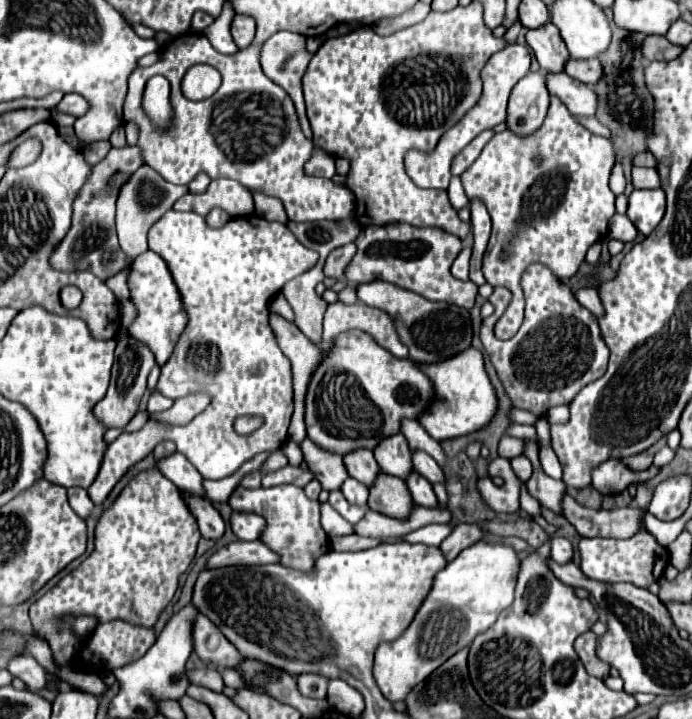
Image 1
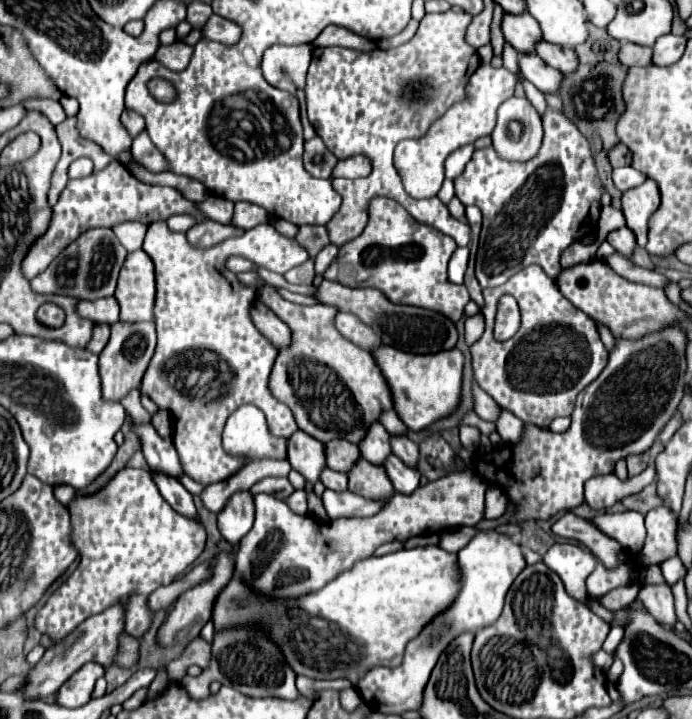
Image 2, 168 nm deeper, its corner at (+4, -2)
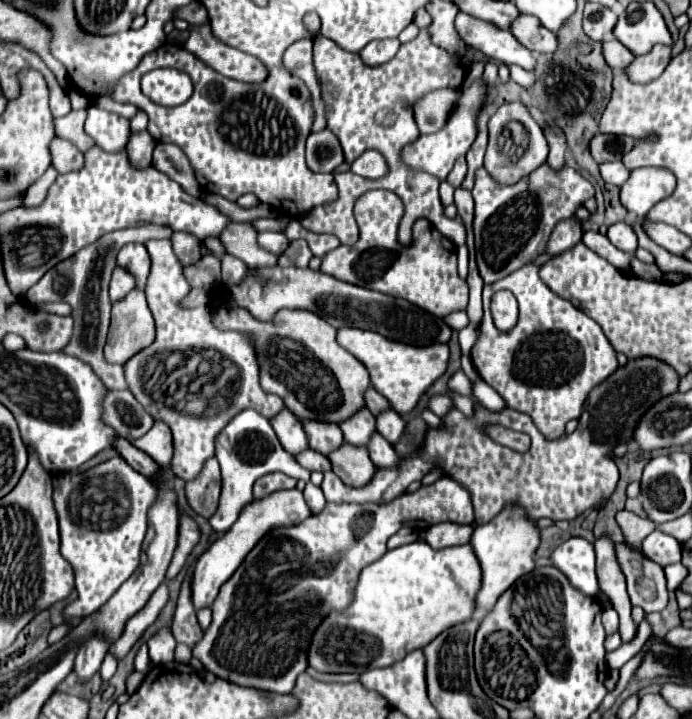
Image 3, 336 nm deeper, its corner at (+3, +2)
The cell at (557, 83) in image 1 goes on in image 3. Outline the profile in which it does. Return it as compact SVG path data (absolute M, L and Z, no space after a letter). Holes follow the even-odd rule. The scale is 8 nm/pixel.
M458 12L456 16L456 32L464 42L480 50L486 58L504 62L504 64L518 64L526 70L534 68L534 54L524 48L508 30L500 30L498 26L492 26L490 22L472 18L470 14Z

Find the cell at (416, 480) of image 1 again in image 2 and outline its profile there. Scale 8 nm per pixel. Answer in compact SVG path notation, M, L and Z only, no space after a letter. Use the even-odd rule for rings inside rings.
M397 456L387 458L385 470L389 480L393 482L393 488L399 494L411 494L415 488L419 488L419 472L415 468L405 466Z

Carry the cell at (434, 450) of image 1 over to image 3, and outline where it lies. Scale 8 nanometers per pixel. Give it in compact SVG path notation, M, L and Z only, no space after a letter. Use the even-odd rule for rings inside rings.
M368 388L368 390L364 392L364 404L366 404L366 408L368 408L374 416L376 416L378 412L390 408L388 400L386 400L382 394L378 394L374 388Z

